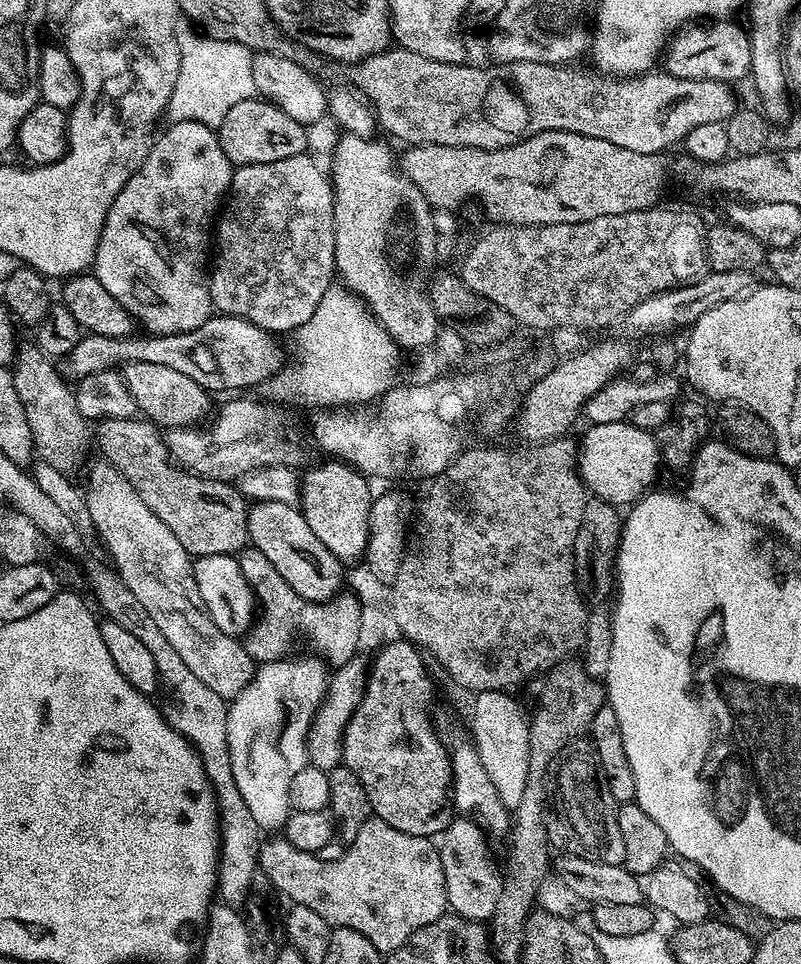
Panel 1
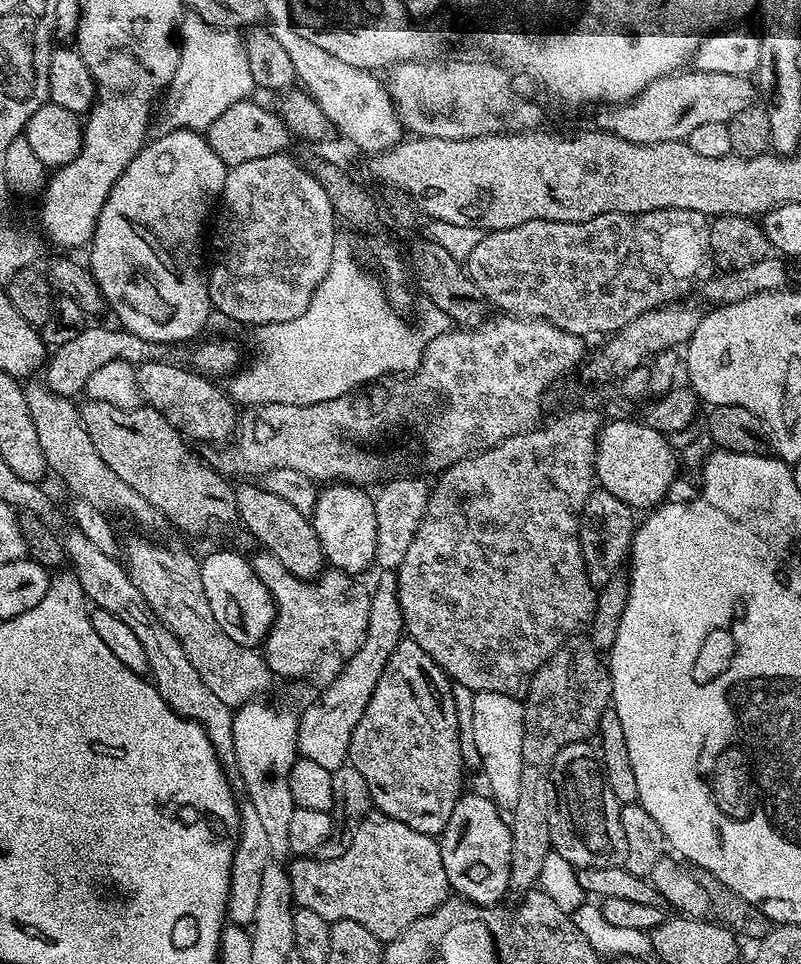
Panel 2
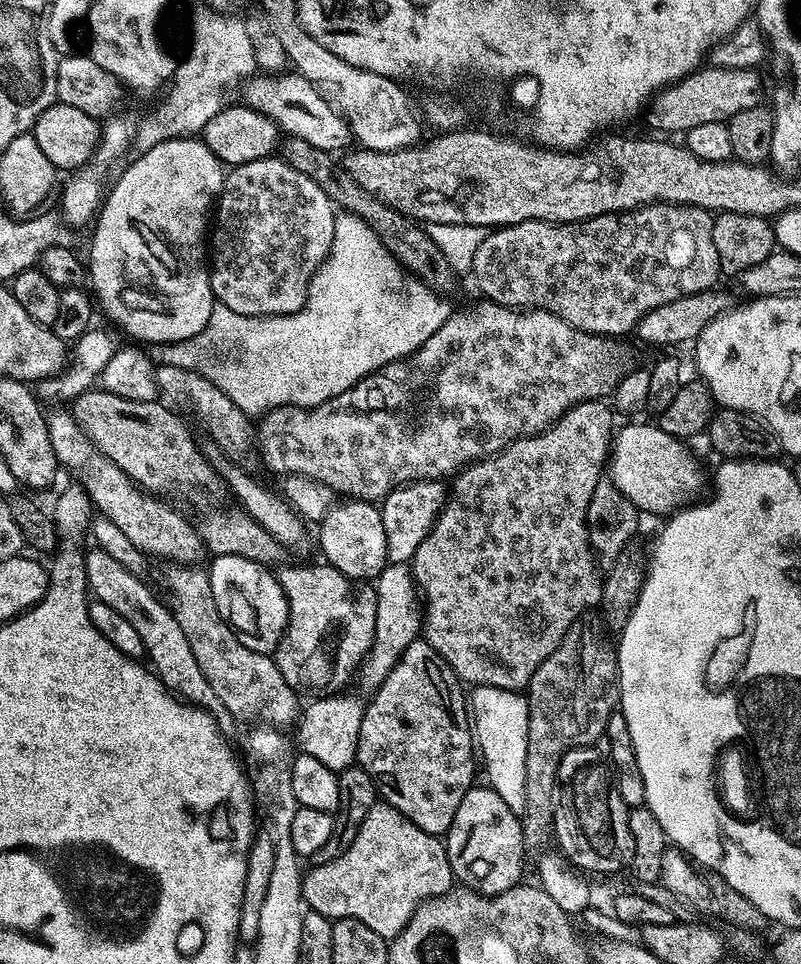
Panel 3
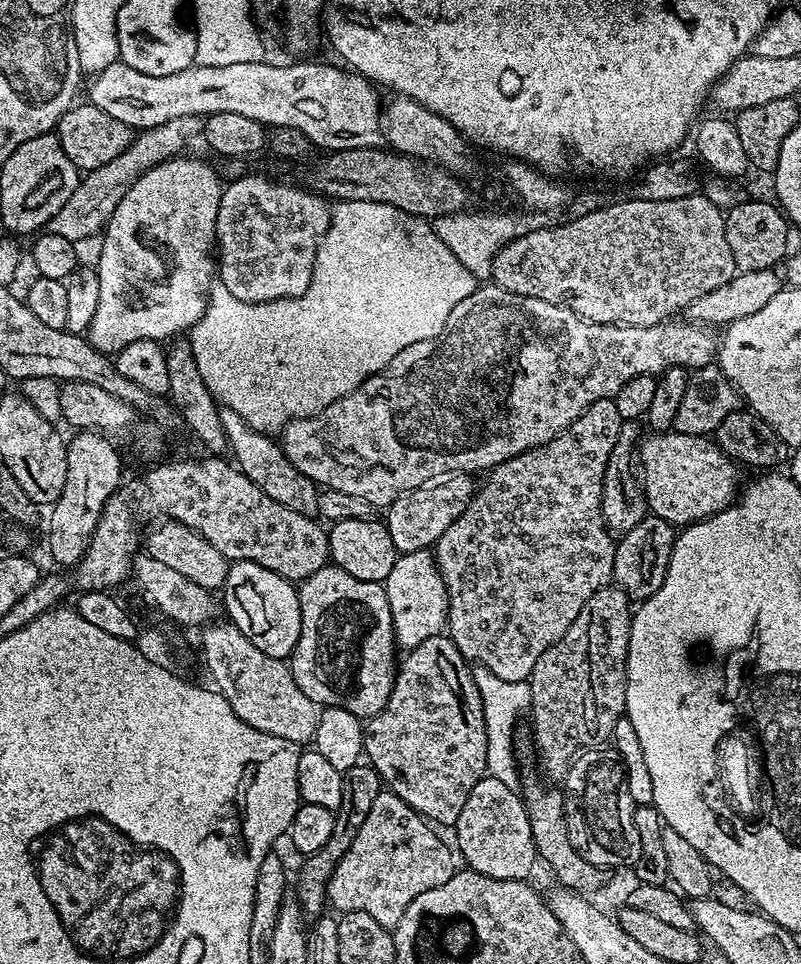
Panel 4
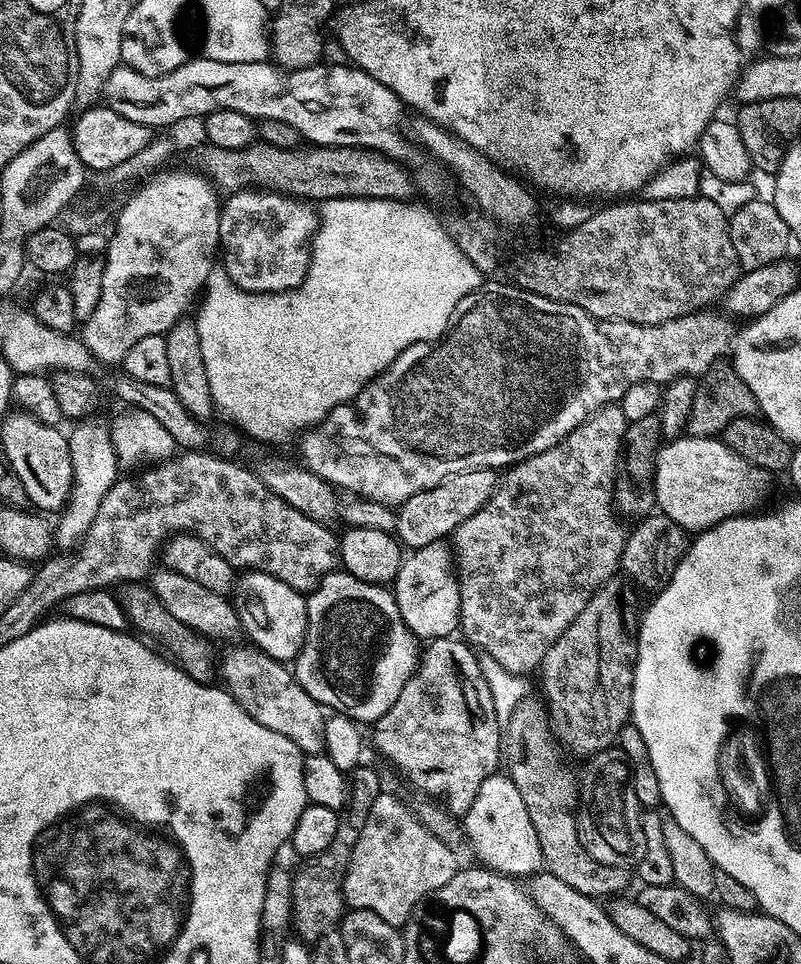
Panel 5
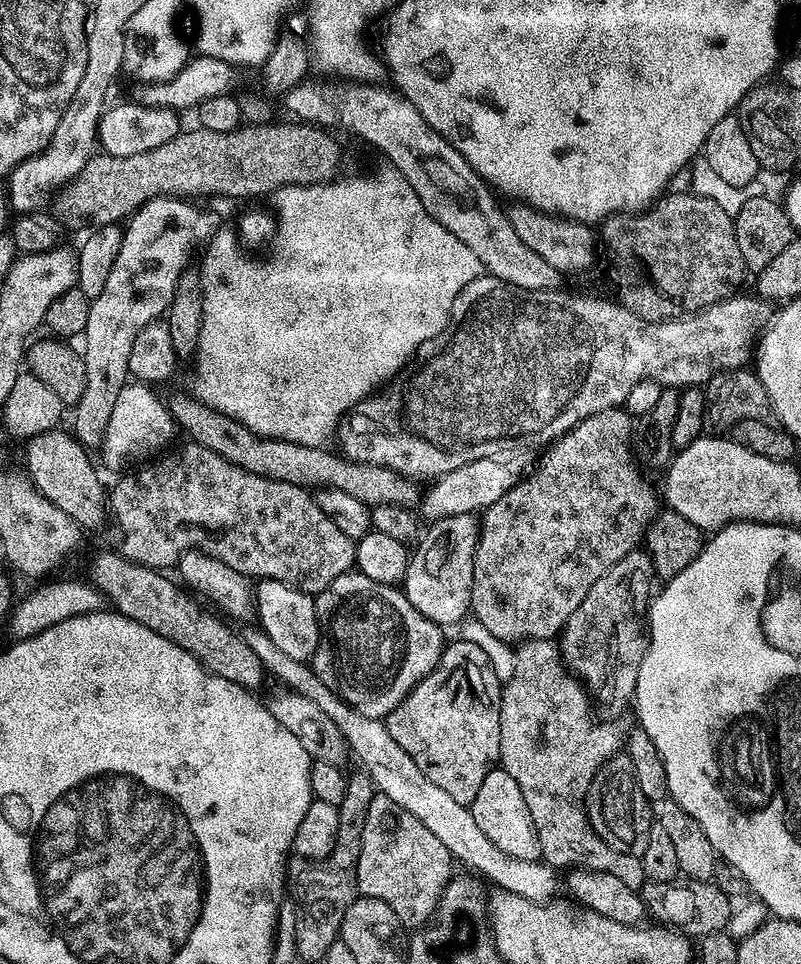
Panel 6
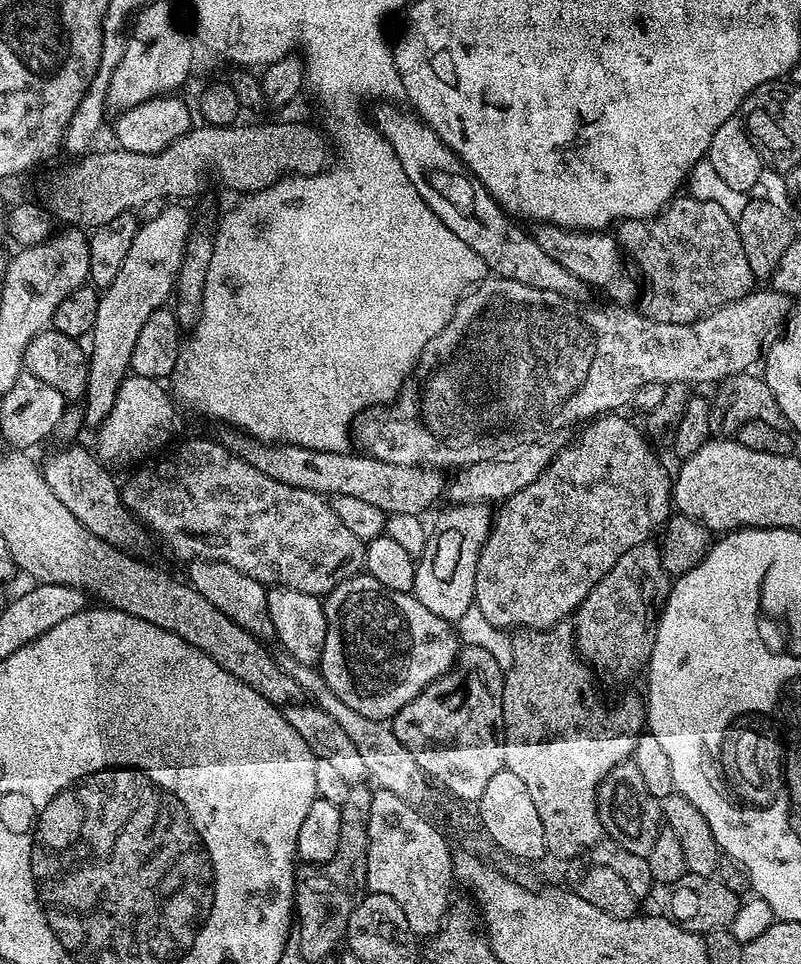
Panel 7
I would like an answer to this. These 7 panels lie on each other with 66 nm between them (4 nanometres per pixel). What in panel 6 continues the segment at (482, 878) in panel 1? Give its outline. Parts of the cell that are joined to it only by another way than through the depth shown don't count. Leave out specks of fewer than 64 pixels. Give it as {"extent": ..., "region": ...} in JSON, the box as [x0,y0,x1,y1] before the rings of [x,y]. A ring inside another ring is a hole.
{"extent":[470,766,541,859],"region":[[[497,766],[486,774],[478,794],[474,794],[474,802],[470,809],[478,827],[486,834],[494,846],[498,846],[504,854],[516,859],[541,859],[540,839],[534,830],[534,818],[530,818],[530,810],[526,806],[526,798],[522,798],[522,790],[518,790],[518,782],[510,778],[503,766]]]}

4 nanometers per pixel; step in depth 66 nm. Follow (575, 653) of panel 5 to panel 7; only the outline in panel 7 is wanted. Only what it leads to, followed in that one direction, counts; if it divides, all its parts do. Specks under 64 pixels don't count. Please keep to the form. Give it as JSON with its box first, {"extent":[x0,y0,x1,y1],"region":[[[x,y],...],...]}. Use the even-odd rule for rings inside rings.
{"extent":[574,542,670,680],"region":[[[645,542],[626,550],[618,562],[592,587],[588,597],[580,603],[574,613],[574,647],[579,659],[589,669],[601,672],[612,680],[628,680],[636,671],[643,669],[652,656],[656,641],[658,609],[667,600],[670,591],[670,577],[662,566],[660,546],[656,542]]]}

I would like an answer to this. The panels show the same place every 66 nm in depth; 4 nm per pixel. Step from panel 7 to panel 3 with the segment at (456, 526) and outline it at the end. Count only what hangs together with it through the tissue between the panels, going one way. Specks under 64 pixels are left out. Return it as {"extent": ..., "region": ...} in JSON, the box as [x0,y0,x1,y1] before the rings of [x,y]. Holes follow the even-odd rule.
{"extent":[362,563,422,690],"region":[[[389,563],[380,571],[380,575],[374,581],[376,590],[376,630],[372,649],[362,665],[362,676],[370,690],[380,687],[382,682],[394,670],[400,655],[410,646],[410,642],[418,639],[422,632],[422,596],[418,591],[416,577],[407,563]]]}

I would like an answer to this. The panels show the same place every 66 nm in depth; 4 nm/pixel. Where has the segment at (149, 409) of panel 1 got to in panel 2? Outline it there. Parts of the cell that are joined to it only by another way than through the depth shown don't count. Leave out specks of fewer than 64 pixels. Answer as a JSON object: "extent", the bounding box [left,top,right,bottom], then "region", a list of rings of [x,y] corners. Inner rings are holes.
{"extent":[139,358,238,446],"region":[[[161,358],[139,367],[140,389],[144,392],[147,407],[162,413],[189,441],[205,440],[215,446],[227,445],[235,437],[238,427],[238,408],[232,397],[203,372],[183,368],[180,364],[167,364],[166,360]]]}

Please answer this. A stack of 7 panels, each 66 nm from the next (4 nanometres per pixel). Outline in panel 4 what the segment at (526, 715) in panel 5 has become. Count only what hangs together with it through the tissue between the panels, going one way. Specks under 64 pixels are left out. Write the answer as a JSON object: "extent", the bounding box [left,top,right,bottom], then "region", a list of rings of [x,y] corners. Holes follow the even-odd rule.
{"extent":[522,775,609,894],"region":[[[528,775],[523,777],[522,784],[522,799],[524,805],[528,808],[530,830],[534,838],[537,857],[543,863],[544,860],[548,863],[549,870],[556,875],[557,880],[555,881],[559,884],[559,887],[577,894],[592,894],[588,892],[598,891],[607,882],[609,873],[603,868],[586,862],[586,858],[582,858],[582,854],[578,854],[578,850],[570,842],[566,822],[564,821],[565,793],[559,787],[556,789],[556,786],[543,788],[542,785],[536,784],[534,777]]]}

